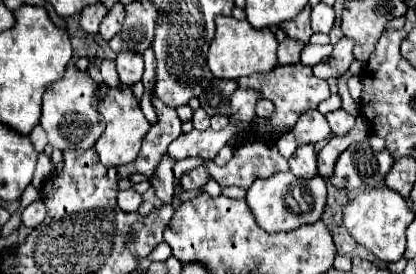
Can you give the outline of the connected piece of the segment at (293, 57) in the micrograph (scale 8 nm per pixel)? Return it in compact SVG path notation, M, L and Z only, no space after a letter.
M284 39L284 41L278 45L278 65L298 63L302 49L304 49L304 43L292 41L292 39Z

